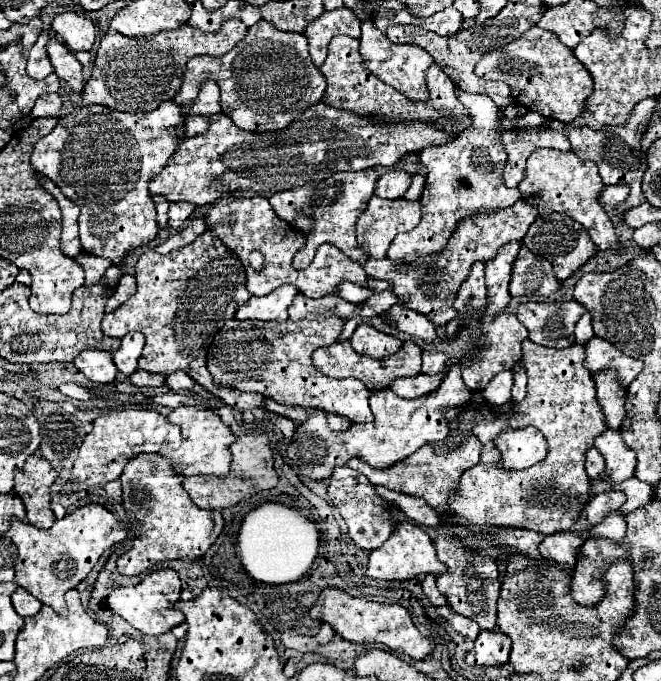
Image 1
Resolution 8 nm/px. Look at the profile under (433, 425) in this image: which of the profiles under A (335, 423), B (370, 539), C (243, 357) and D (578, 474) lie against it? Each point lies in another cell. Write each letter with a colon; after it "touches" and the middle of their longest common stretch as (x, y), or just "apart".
A: touches (331, 428)
B: touches (334, 469)
C: touches (372, 412)
D: touches (448, 419)

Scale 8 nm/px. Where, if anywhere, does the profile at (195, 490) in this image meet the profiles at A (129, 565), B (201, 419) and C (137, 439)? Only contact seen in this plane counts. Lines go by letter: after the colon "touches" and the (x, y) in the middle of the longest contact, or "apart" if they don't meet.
A: touches (189, 498)
B: touches (215, 474)
C: apart

